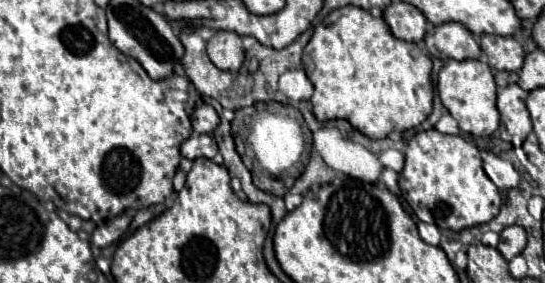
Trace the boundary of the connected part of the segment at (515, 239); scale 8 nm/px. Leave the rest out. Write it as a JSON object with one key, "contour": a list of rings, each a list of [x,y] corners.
{"contour":[[[511,225],[507,229],[501,231],[501,241],[499,241],[499,251],[501,255],[511,261],[515,255],[519,255],[525,249],[527,237],[525,237],[525,229],[519,225]]]}

